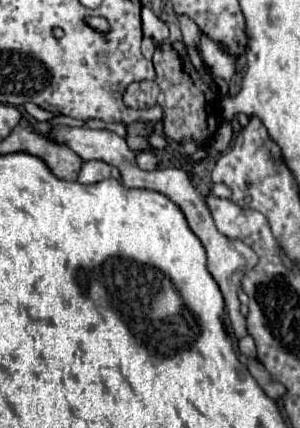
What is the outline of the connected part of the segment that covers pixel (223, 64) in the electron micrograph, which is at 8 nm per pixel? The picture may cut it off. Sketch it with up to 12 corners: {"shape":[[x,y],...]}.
{"shape":[[207,35],[199,51],[205,69],[225,81],[233,77],[237,57],[225,53]]}

